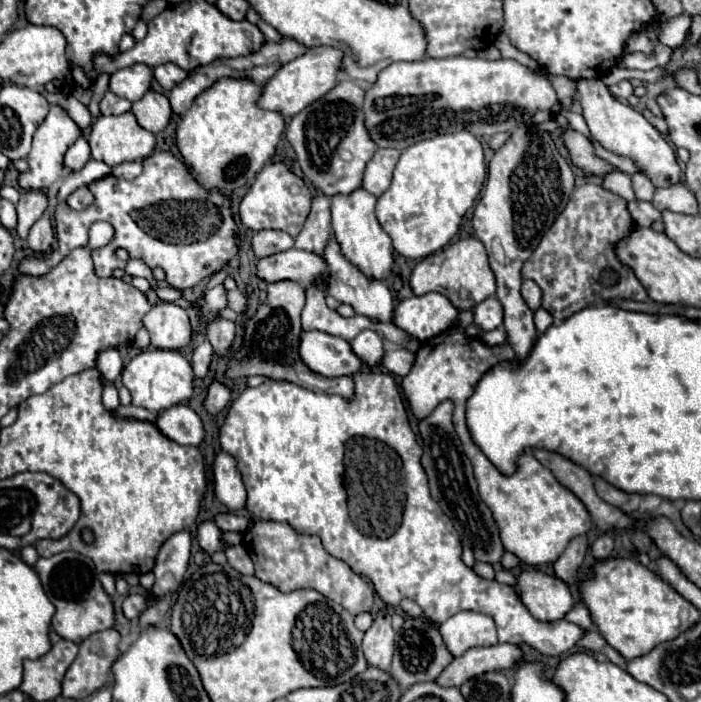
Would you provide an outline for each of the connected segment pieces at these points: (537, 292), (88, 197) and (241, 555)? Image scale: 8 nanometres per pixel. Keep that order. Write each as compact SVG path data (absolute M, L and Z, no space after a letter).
M523 281L523 287L521 287L521 295L523 299L529 305L531 311L537 311L541 307L541 289L537 287L537 283L533 281Z
M79 187L67 197L67 205L73 209L85 209L91 201L93 201L93 195L89 193L87 187Z
M243 545L227 547L225 555L227 555L227 561L233 569L241 571L243 575L253 575L253 561L251 561L251 557Z

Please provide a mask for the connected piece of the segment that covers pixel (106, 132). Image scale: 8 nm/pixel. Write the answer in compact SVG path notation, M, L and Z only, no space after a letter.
M129 111L129 113L123 113L123 115L111 115L111 117L105 117L101 115L95 125L91 127L91 135L89 135L89 145L91 145L91 157L95 161L103 161L111 167L119 165L119 163L125 163L125 161L141 161L145 159L147 155L153 153L155 149L155 135L151 131L145 131L135 115Z

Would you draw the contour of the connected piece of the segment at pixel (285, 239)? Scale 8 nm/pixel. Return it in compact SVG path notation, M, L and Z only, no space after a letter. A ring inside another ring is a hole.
M263 229L263 231L257 231L253 235L251 247L255 251L255 257L263 259L263 257L269 257L269 255L275 255L275 253L291 249L293 247L293 237L287 235L285 231Z

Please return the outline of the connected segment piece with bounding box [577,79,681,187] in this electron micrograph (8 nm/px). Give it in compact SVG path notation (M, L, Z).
M591 79L591 81L581 81L577 87L579 91L579 101L583 107L583 117L587 121L587 127L591 131L591 137L605 147L611 153L623 155L633 159L641 171L653 181L655 187L669 187L673 183L679 183L679 165L675 151L671 145L663 139L663 135L631 105L619 103L607 89L607 85L601 79Z

